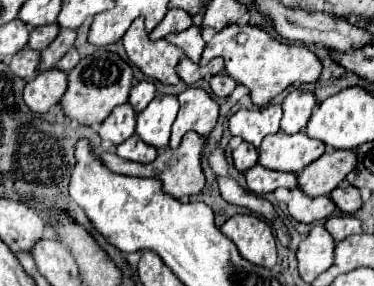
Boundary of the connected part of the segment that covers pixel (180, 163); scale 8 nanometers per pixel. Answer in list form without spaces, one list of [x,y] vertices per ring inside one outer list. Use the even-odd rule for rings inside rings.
[[[186,133],[180,141],[180,145],[176,149],[166,149],[162,153],[158,153],[156,161],[150,163],[150,165],[140,165],[140,163],[134,163],[134,161],[126,161],[126,159],[120,159],[116,153],[100,153],[100,161],[114,173],[120,173],[120,175],[132,175],[132,177],[156,177],[162,181],[162,187],[164,187],[164,193],[172,195],[174,199],[184,199],[184,197],[190,197],[190,195],[198,195],[202,189],[204,189],[204,173],[202,173],[202,167],[200,167],[200,153],[204,149],[204,137],[198,135],[198,133]]]

